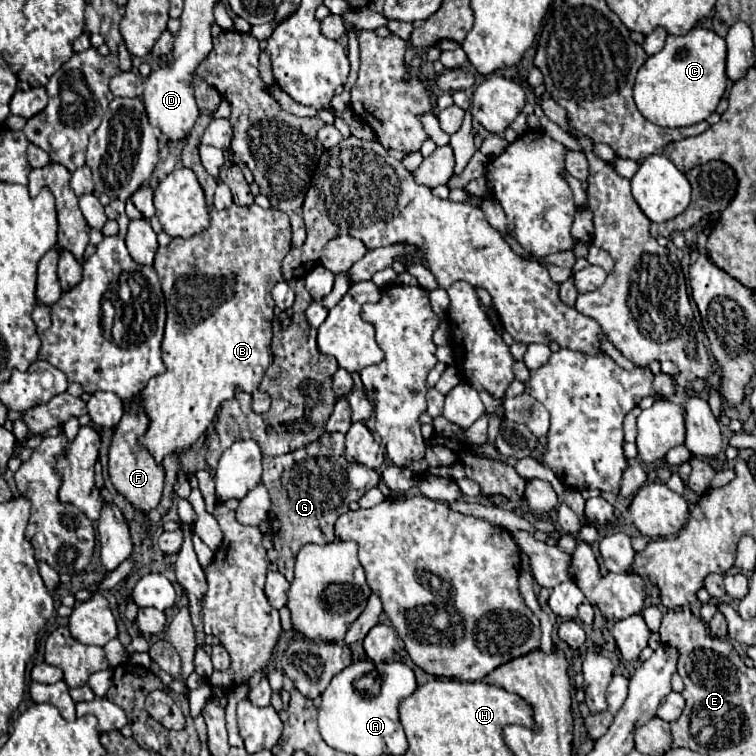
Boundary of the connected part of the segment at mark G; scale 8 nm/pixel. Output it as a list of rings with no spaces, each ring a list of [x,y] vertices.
[[[325,433],[317,443],[301,451],[281,457],[263,457],[263,483],[271,495],[269,525],[275,551],[279,553],[277,567],[287,581],[293,581],[293,565],[301,545],[335,541],[335,519],[349,509],[351,501],[359,501],[367,489],[379,483],[379,473],[345,459],[343,433]]]

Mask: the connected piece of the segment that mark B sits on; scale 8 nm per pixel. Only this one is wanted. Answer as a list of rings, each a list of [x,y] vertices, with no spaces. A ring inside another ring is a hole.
[[[255,203],[249,207],[231,205],[223,211],[211,209],[209,215],[211,223],[205,231],[189,239],[175,237],[171,245],[157,249],[153,263],[159,273],[167,305],[167,327],[161,345],[161,359],[167,371],[149,379],[143,389],[143,407],[151,417],[151,423],[147,433],[141,437],[141,443],[149,449],[157,463],[161,463],[169,453],[191,447],[215,419],[219,405],[225,399],[231,399],[237,391],[252,395],[252,407],[256,413],[267,412],[271,405],[269,395],[261,393],[258,387],[265,369],[273,361],[271,337],[275,303],[271,289],[283,279],[281,261],[291,249],[291,223],[283,211],[277,211],[275,207],[263,209]]]

